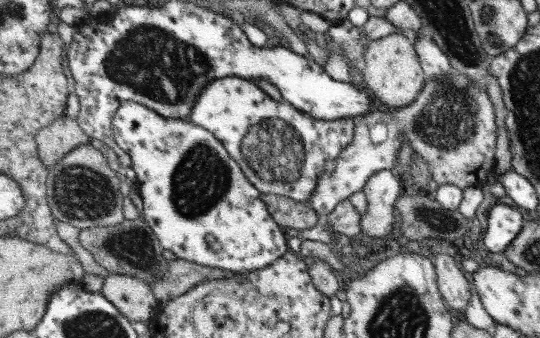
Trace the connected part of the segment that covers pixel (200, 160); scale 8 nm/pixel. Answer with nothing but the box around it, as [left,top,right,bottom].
[113,101,289,274]

